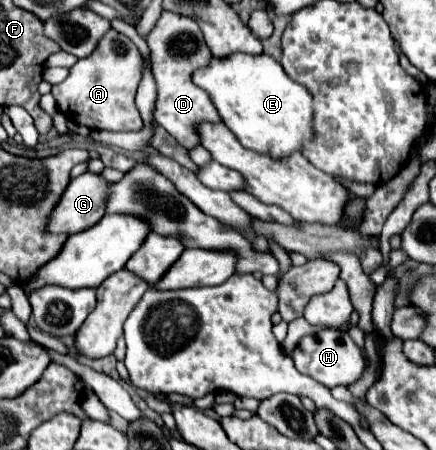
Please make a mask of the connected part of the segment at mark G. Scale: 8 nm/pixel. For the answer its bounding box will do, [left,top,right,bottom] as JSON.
[46,173,108,235]

